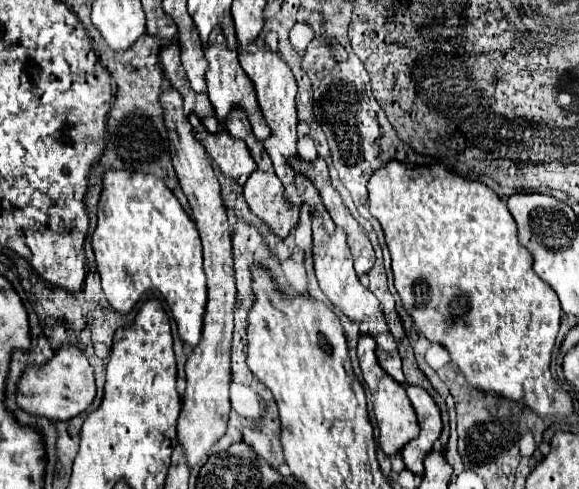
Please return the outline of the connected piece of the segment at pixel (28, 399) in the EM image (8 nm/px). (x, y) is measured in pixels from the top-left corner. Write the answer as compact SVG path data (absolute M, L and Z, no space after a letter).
M62 343L58 349L54 349L54 355L48 363L40 367L34 365L24 367L22 377L18 381L16 403L30 415L46 417L52 421L68 421L78 413L86 411L94 395L96 395L94 373L84 351L80 347L74 347L74 343Z

